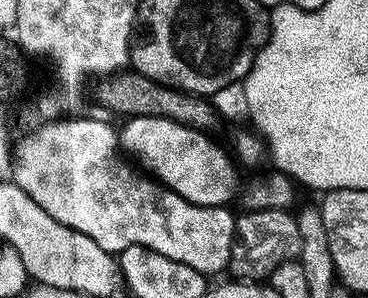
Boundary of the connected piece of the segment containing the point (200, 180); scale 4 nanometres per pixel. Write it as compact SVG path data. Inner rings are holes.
M130 119L123 125L123 150L129 156L132 154L149 176L155 177L169 191L178 193L178 197L199 207L228 207L235 195L237 198L237 164L233 156L229 152L228 156L214 140L208 139L212 137L205 132L189 130L186 134L181 123L165 119Z

